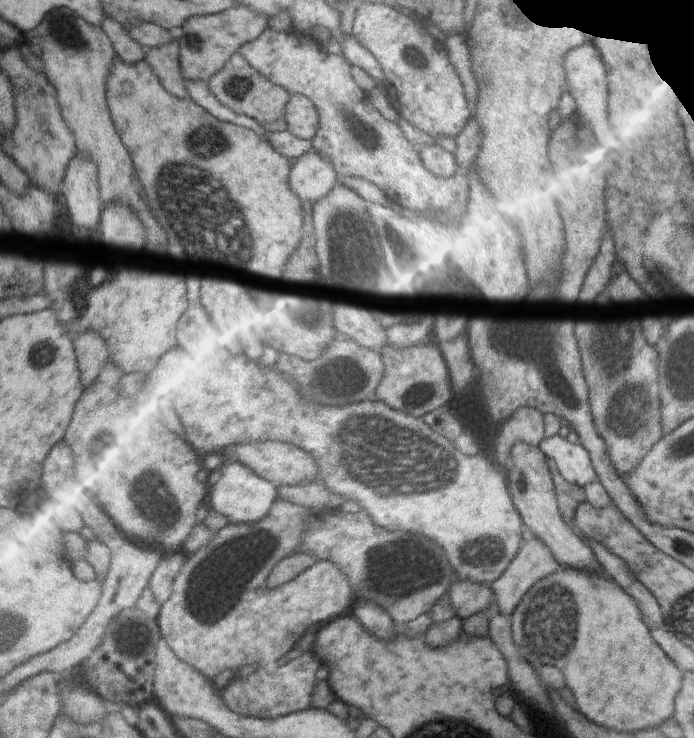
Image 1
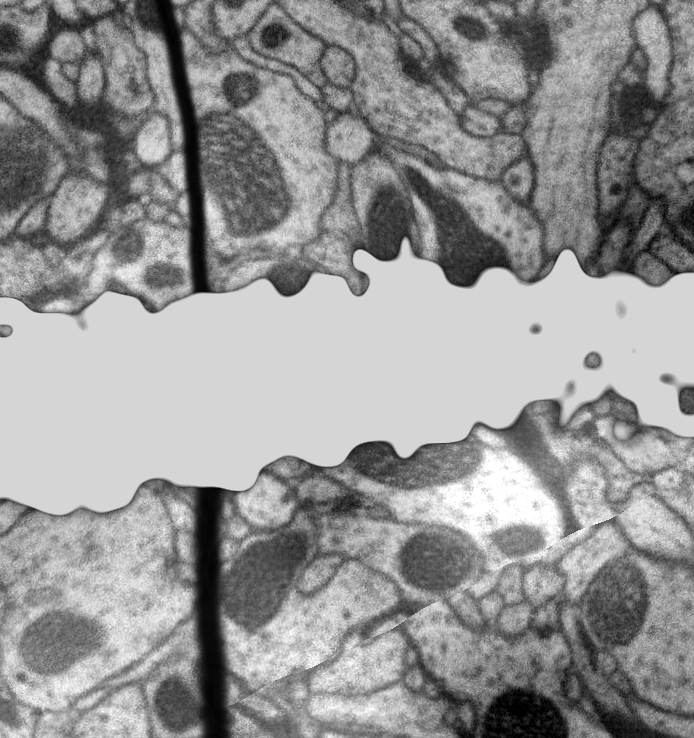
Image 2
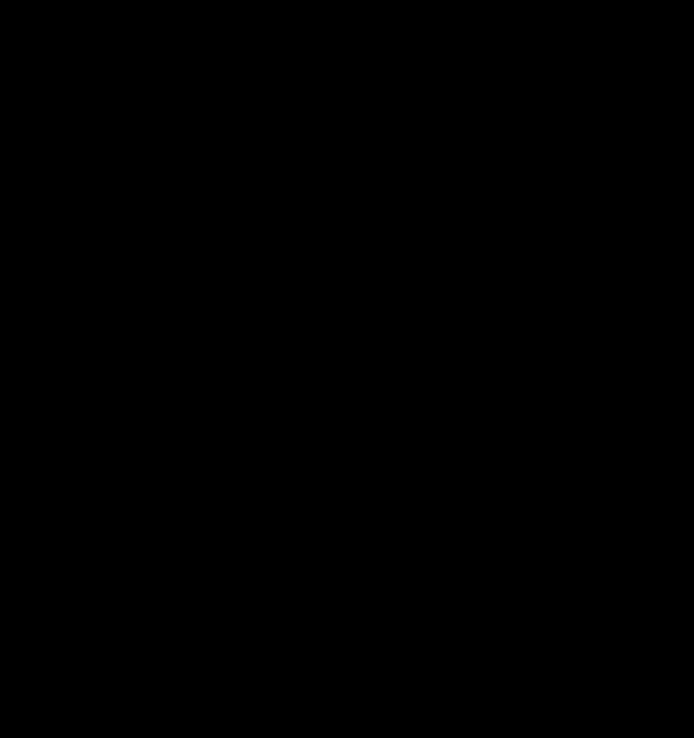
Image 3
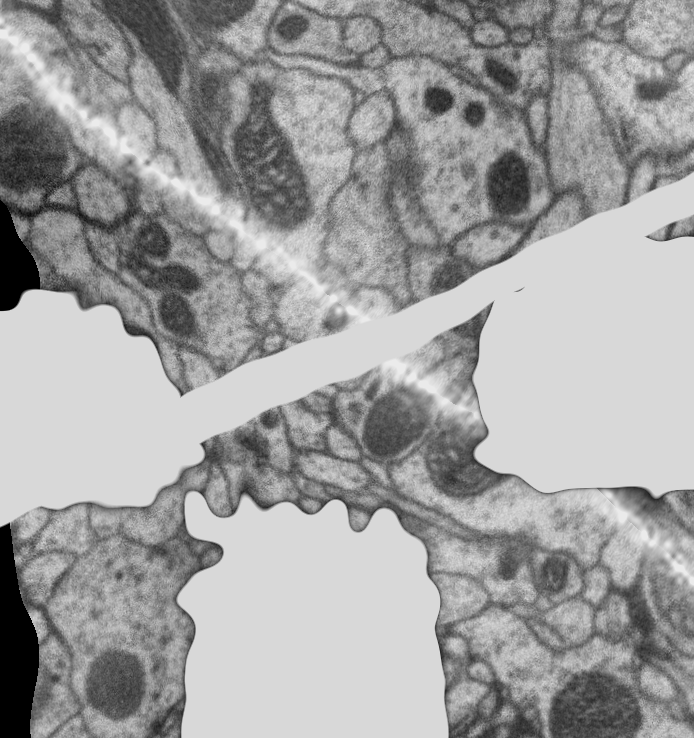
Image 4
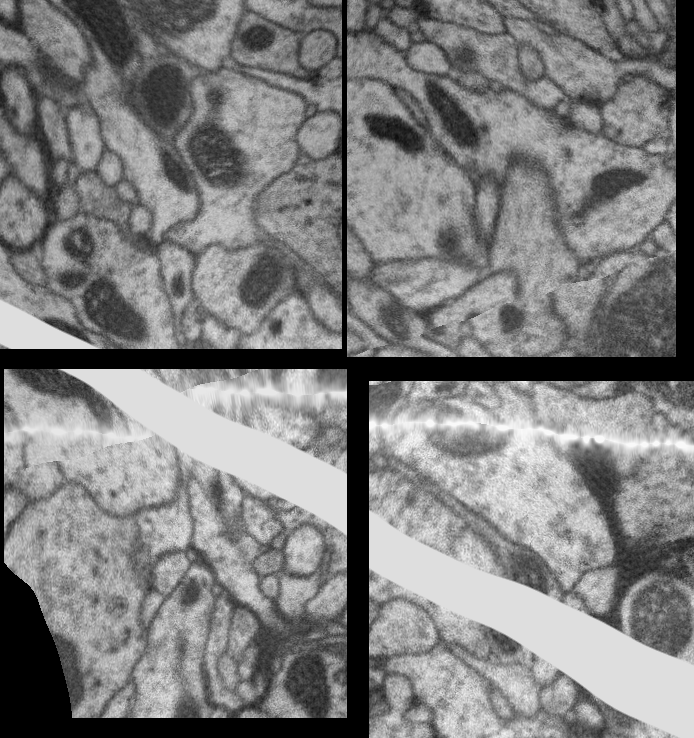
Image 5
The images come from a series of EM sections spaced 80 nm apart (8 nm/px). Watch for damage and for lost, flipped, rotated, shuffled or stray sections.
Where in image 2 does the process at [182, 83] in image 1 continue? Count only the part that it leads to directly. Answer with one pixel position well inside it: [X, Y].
[198, 14]

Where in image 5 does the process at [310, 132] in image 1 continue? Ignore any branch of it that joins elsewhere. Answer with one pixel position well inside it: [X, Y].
[319, 50]

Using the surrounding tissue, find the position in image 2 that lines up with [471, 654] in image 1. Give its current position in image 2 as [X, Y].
[544, 631]

